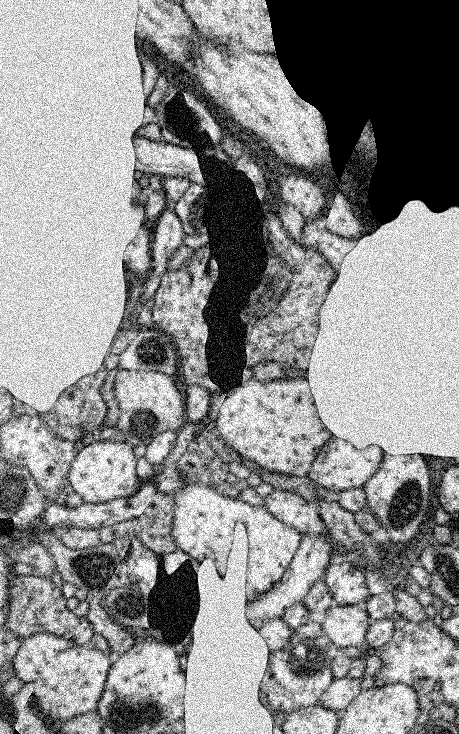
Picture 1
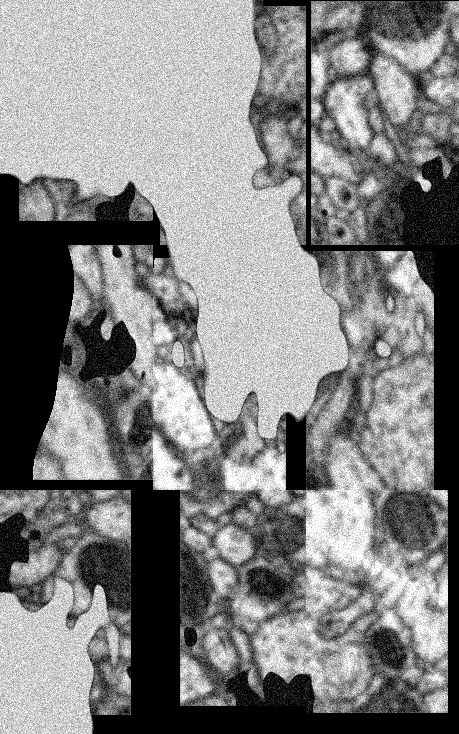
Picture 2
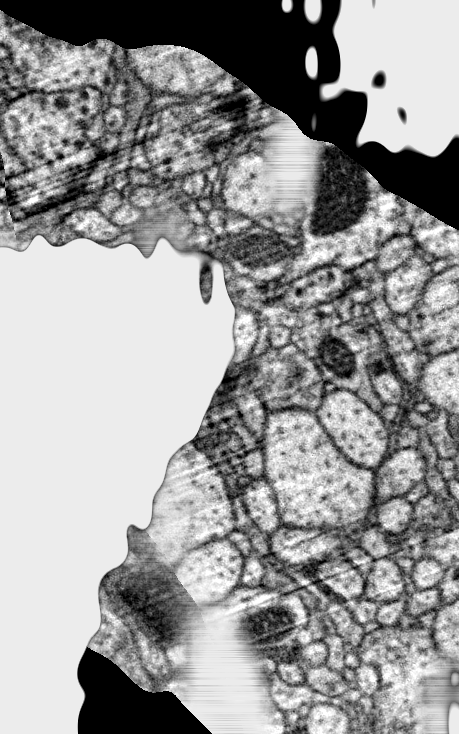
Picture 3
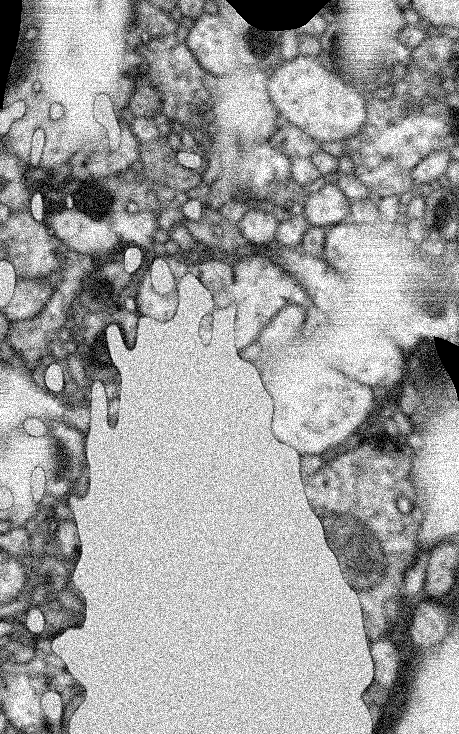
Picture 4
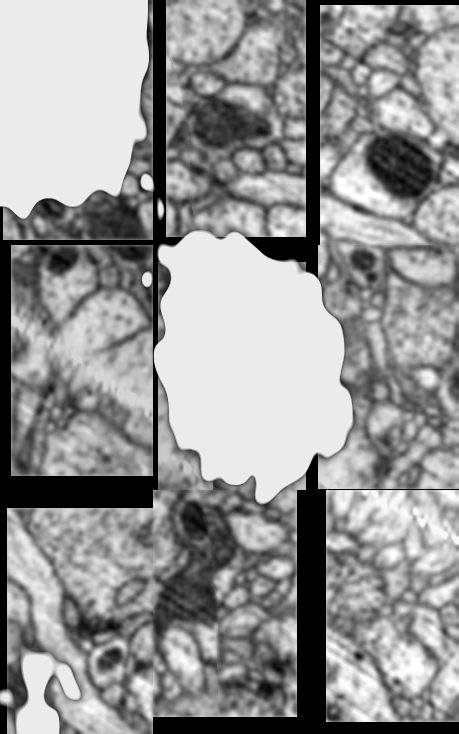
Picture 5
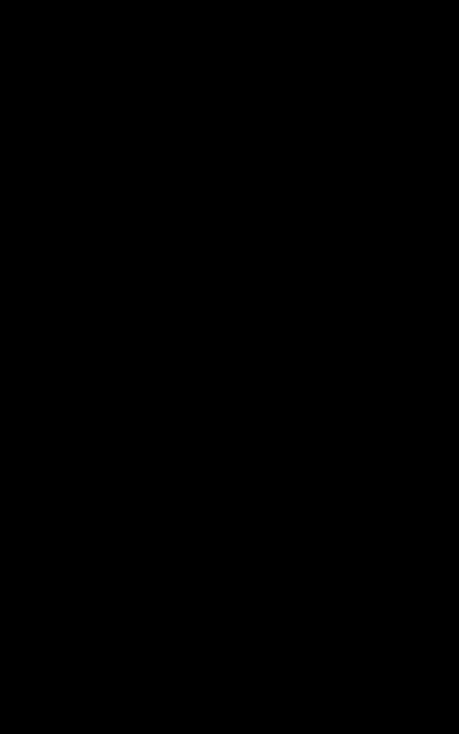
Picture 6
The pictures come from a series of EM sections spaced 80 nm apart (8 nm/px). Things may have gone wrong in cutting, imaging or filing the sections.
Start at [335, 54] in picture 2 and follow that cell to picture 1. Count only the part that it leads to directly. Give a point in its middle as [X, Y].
[168, 235]

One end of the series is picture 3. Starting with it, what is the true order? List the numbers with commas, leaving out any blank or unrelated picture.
3, 4, 1, 5, 2

